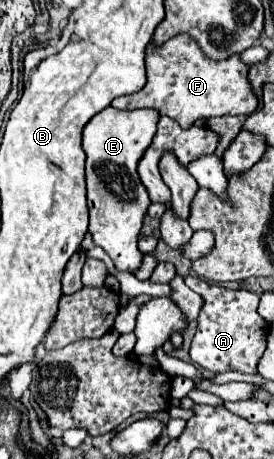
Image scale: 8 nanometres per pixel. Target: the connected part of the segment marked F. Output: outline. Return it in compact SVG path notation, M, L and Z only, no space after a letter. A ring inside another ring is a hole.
M178 34L160 46L154 42L148 44L146 86L136 94L114 98L110 106L118 110L154 108L160 116L174 118L182 128L190 128L196 120L218 116L220 112L252 114L258 108L258 96L252 92L248 70L250 66L240 60L240 54L224 60L212 60L202 54L198 42L194 42L188 34Z

